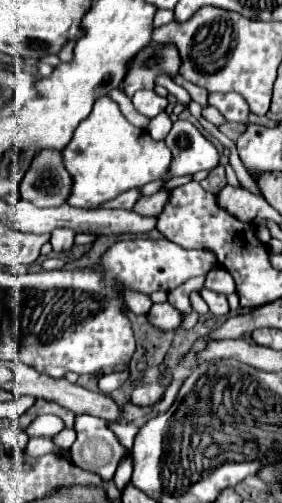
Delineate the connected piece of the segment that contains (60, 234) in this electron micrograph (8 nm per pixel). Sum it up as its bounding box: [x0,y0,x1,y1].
[50,230,74,252]

